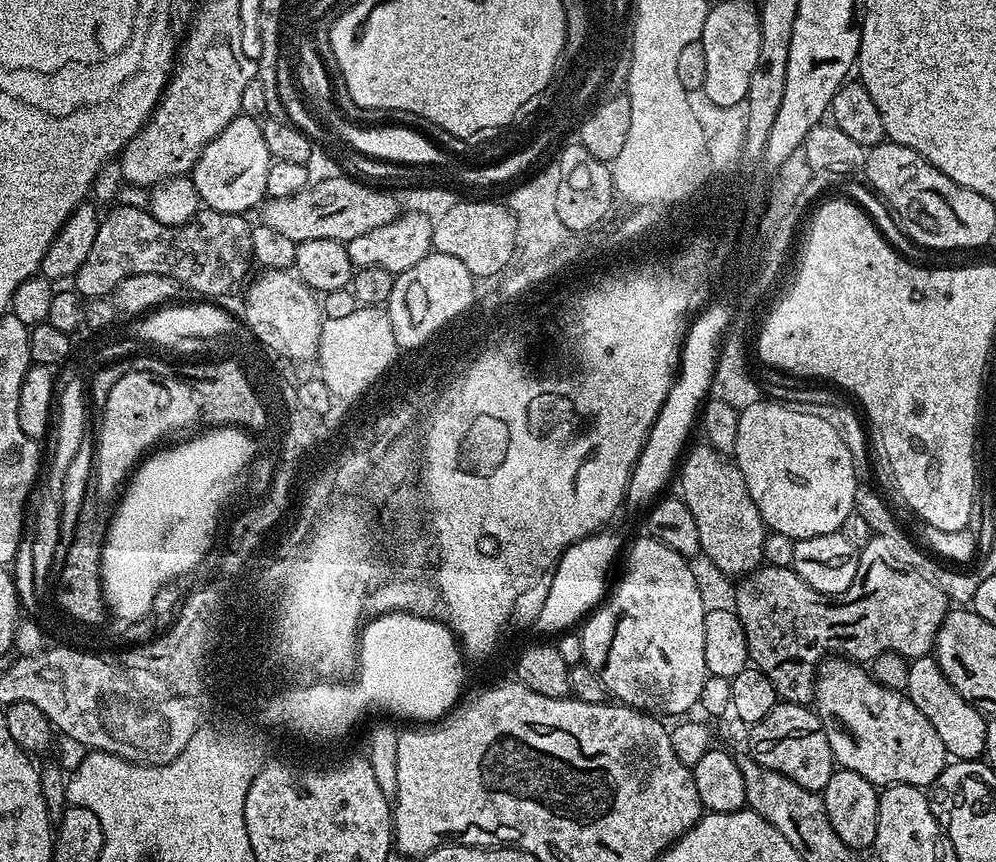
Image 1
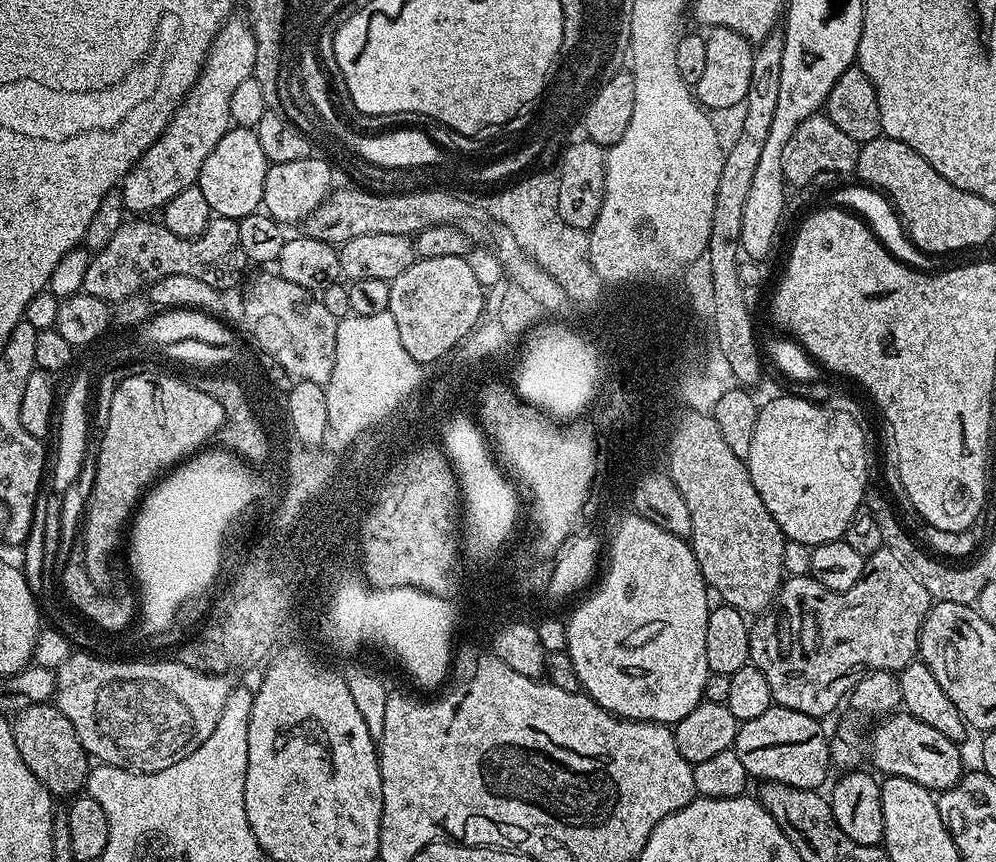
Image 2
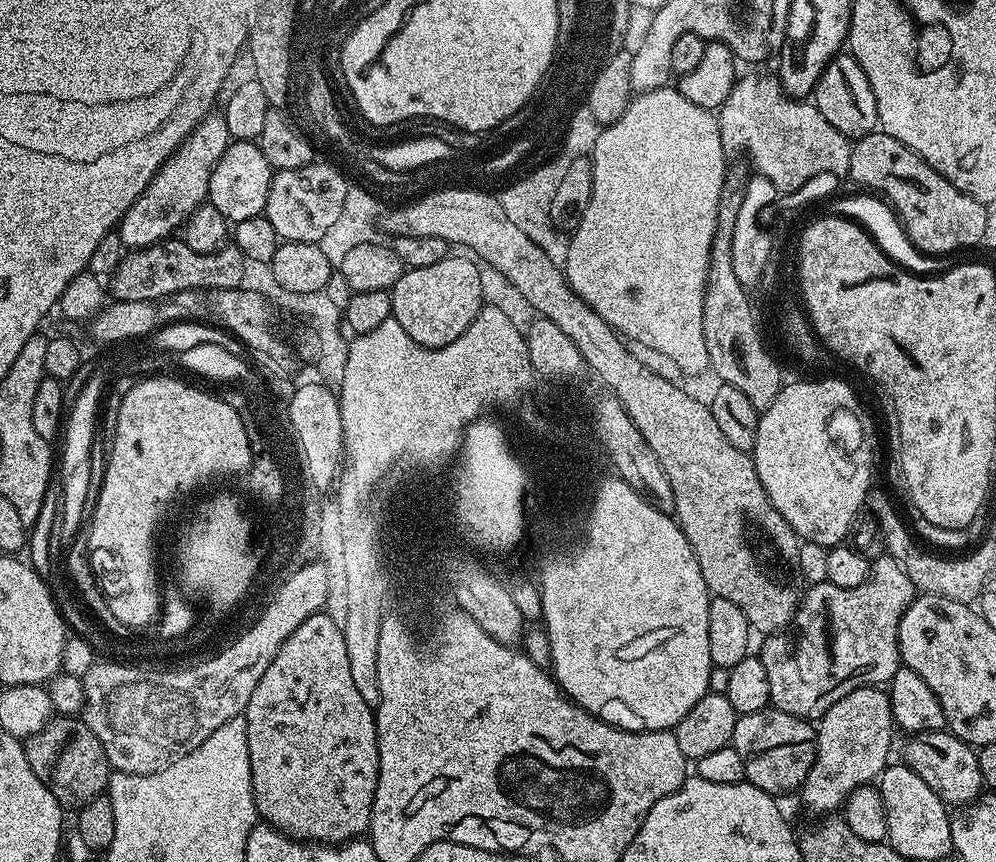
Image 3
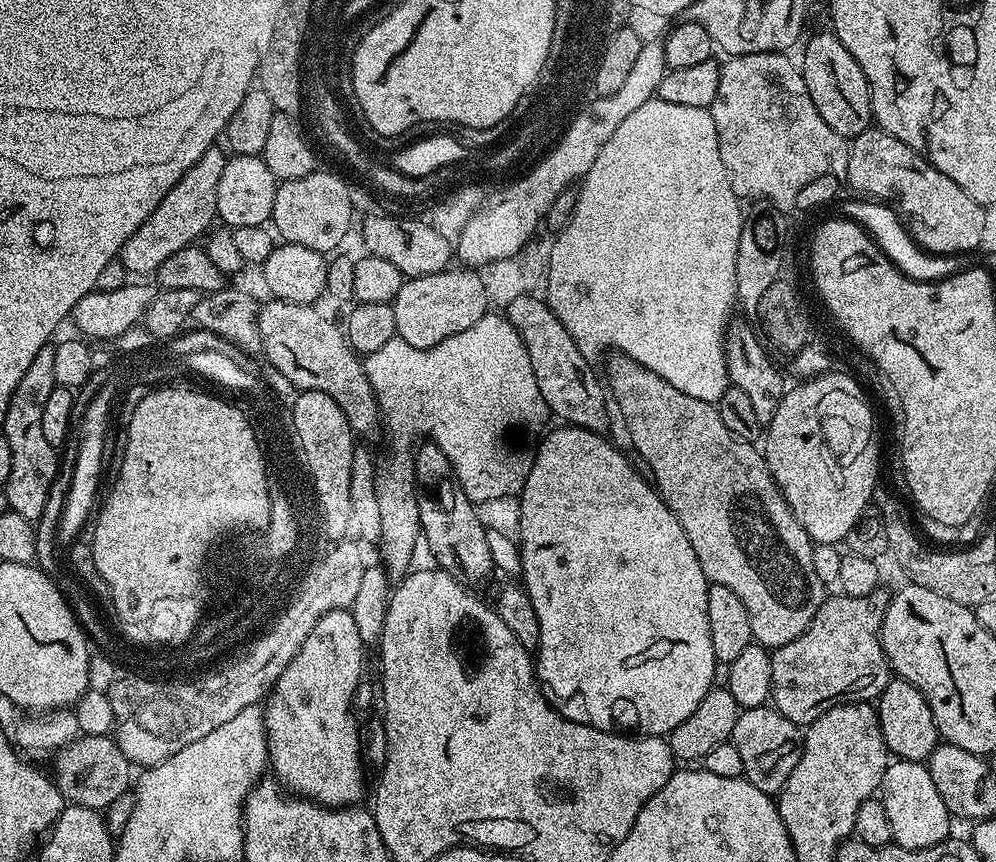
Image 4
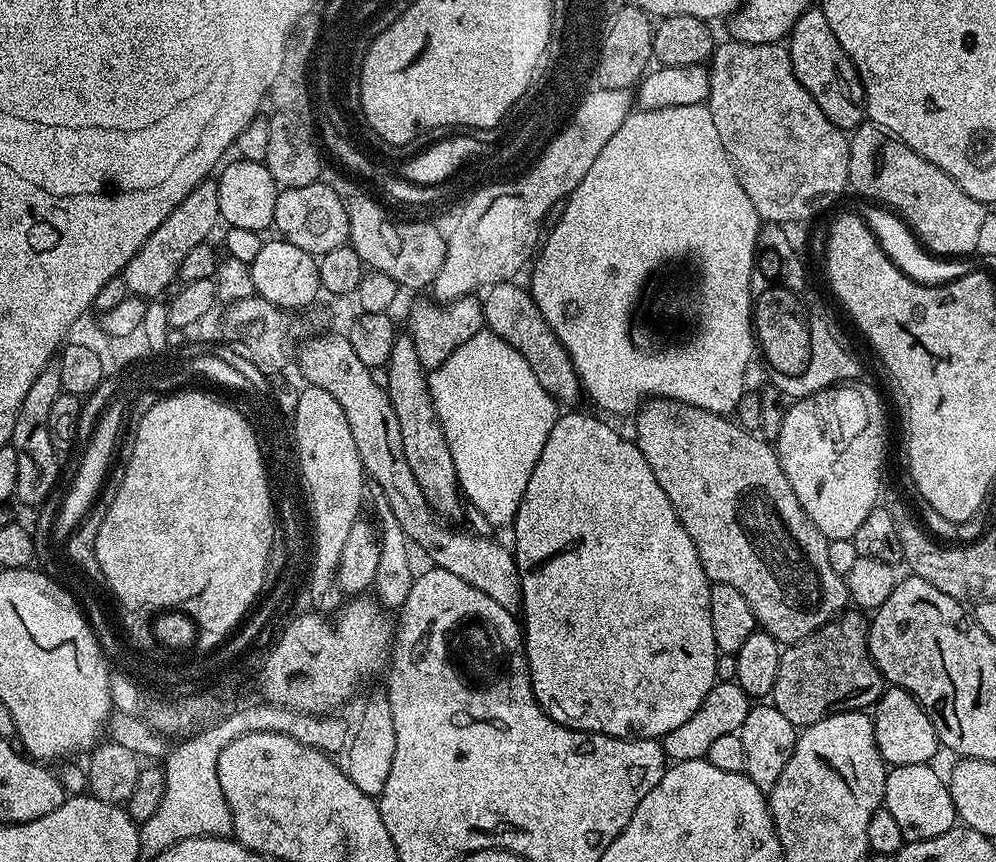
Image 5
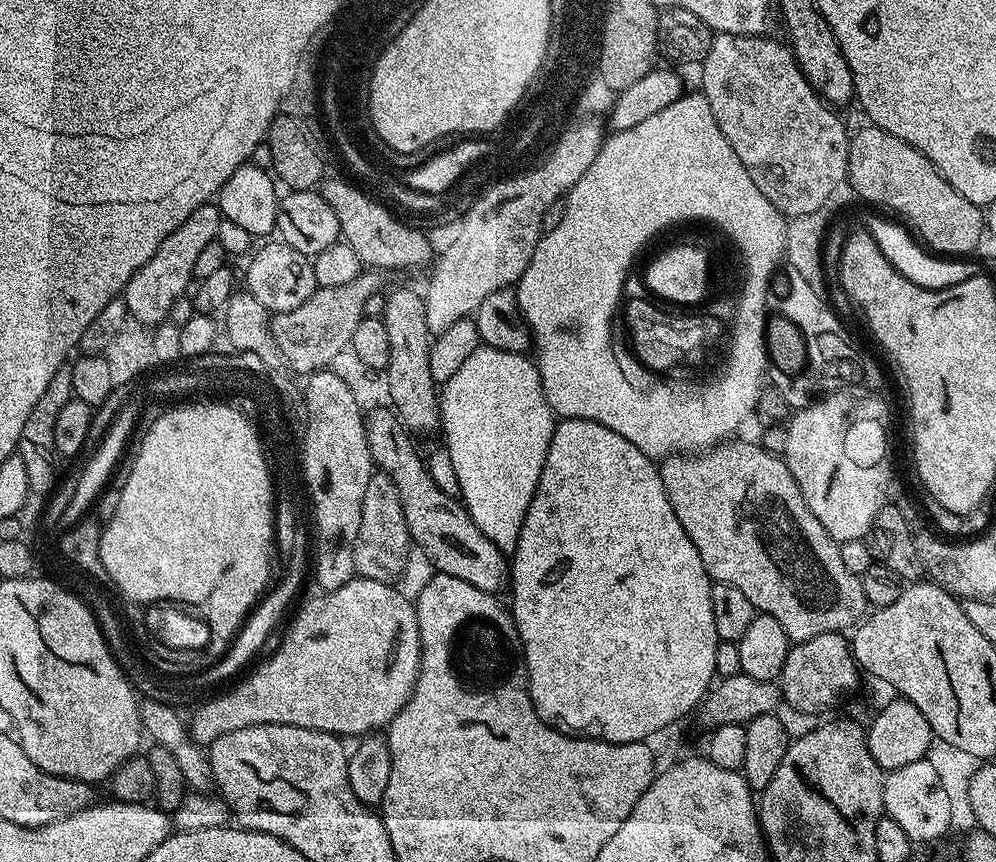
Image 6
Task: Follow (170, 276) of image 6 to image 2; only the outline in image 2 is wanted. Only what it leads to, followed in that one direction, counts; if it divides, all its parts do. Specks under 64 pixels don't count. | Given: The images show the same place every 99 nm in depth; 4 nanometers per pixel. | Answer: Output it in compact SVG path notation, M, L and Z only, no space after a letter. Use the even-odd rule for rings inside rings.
M236 18L229 19L214 38L196 85L188 91L187 98L178 106L154 146L150 146L150 150L146 150L146 154L138 158L136 165L124 177L119 191L129 213L159 213L172 198L182 194L182 190L193 187L199 181L202 162L210 158L210 150L214 150L214 146L222 142L233 123L230 98L242 82L253 77L255 57L256 43L252 25L247 22L239 24Z

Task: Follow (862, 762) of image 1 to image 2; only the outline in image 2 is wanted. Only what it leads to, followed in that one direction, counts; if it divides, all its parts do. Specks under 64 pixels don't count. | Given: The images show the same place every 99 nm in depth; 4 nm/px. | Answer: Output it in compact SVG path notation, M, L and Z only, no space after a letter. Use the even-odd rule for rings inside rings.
M903 710L885 715L877 724L880 725L872 732L872 744L870 740L871 767L877 773L910 778L910 782L918 782L918 786L926 786L934 794L953 788L960 781L966 765L960 761L957 741L946 738L946 734L938 734L934 726L918 722L918 718L909 716Z

